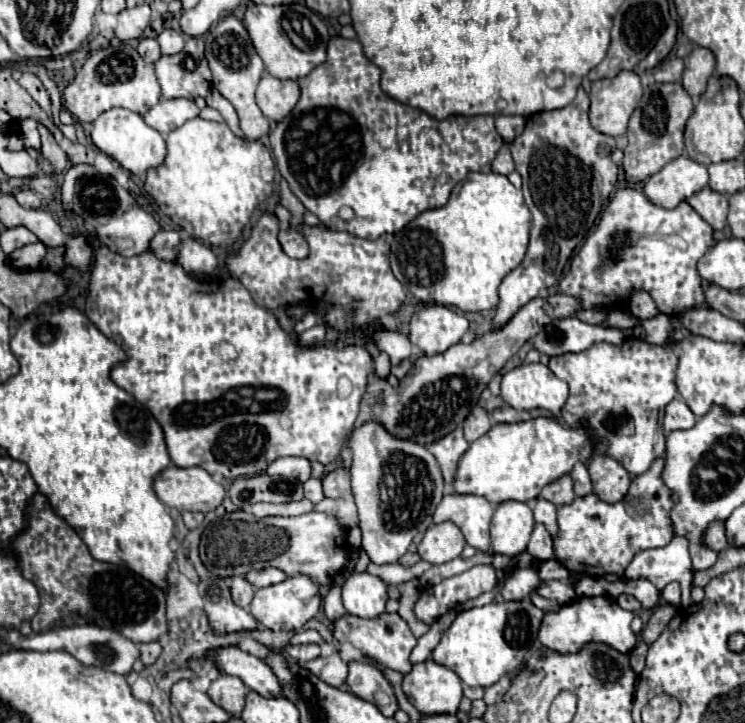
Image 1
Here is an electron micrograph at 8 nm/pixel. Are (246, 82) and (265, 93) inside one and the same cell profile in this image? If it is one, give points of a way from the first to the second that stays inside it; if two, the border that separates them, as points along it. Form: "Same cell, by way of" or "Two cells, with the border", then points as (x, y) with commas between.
Two cells, with the border (266, 72), (263, 73), (262, 79), (256, 88), (255, 99), (260, 110), (262, 110), (262, 114), (269, 118), (271, 123)

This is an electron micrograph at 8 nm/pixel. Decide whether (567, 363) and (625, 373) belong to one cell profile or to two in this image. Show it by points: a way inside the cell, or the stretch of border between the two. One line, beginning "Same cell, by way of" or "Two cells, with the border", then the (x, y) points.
Same cell, by way of (596, 372)

